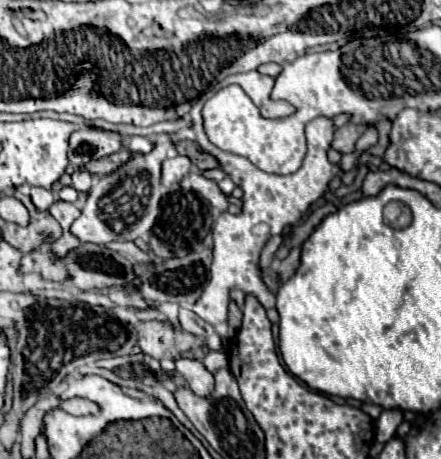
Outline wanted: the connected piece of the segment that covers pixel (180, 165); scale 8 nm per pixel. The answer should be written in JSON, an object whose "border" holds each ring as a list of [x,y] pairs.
{"border":[[[175,156],[175,158],[167,158],[163,162],[163,184],[173,184],[173,182],[181,182],[181,178],[191,170],[193,162],[187,156]]]}

